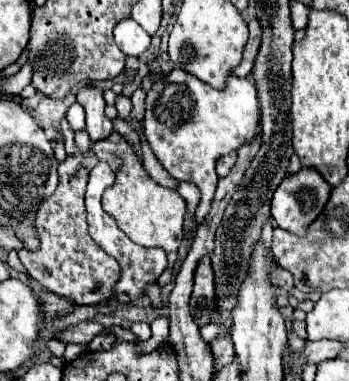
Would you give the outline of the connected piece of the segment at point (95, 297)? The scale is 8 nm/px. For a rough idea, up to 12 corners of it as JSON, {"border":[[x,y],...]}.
{"border":[[76,152],[36,216],[30,278],[86,306],[110,302],[116,260],[88,236],[98,160]]}

